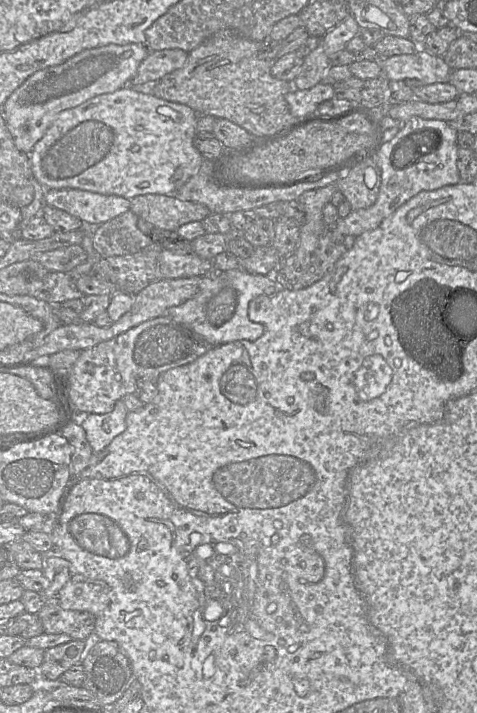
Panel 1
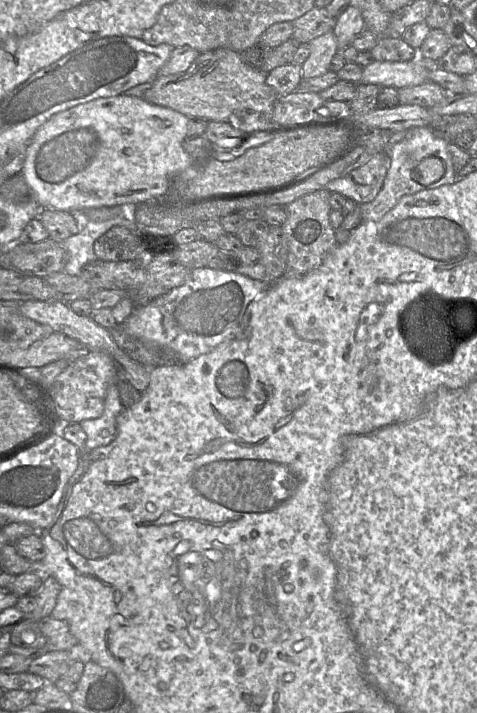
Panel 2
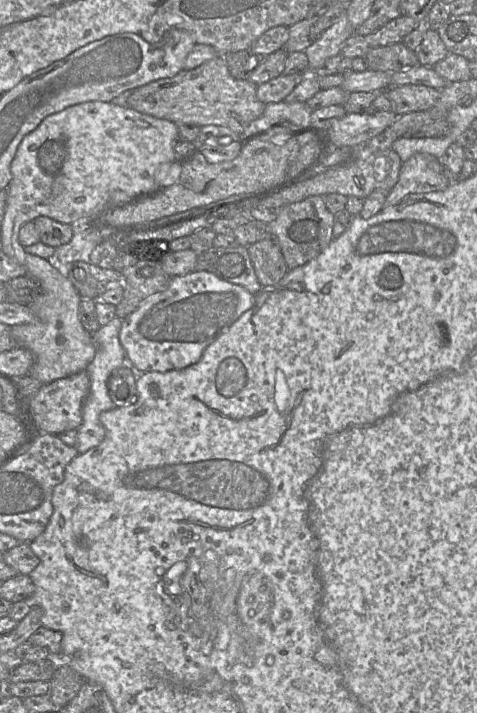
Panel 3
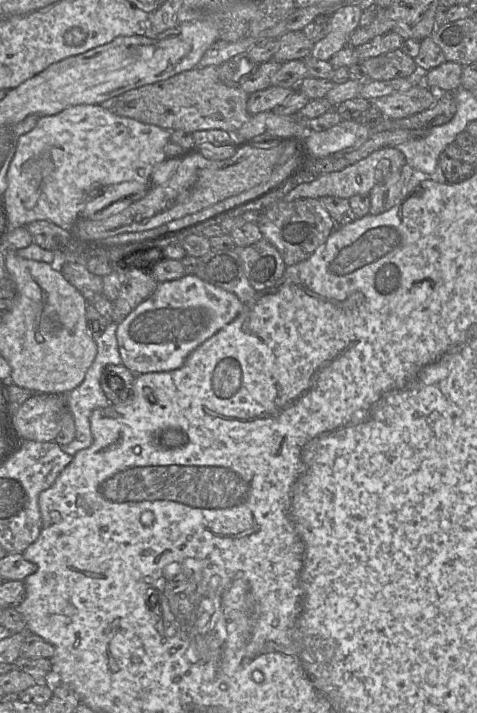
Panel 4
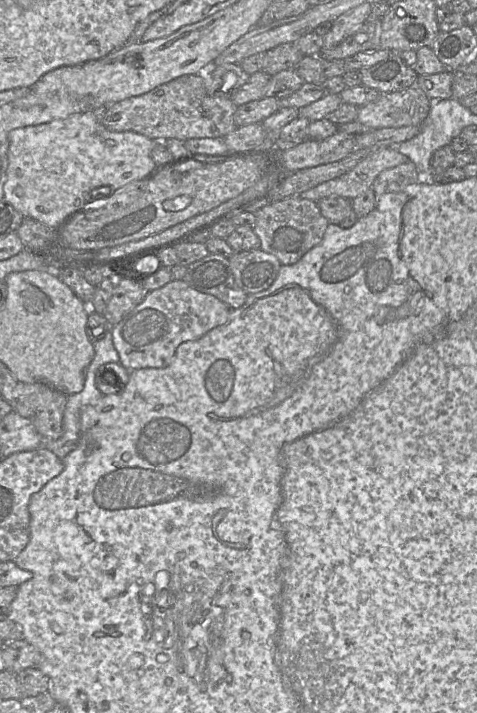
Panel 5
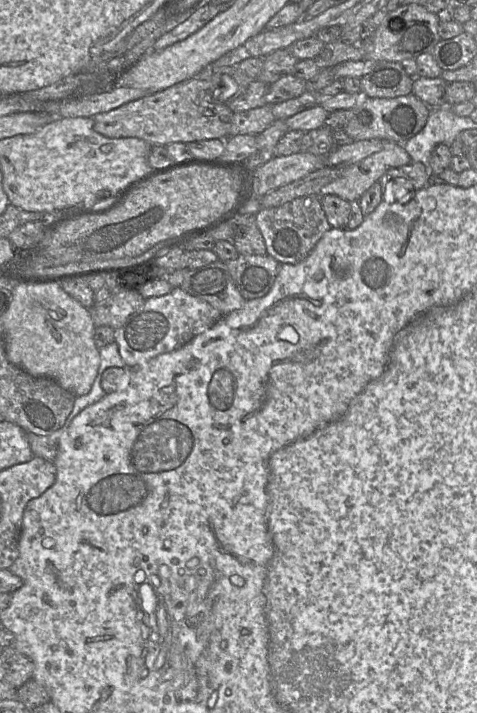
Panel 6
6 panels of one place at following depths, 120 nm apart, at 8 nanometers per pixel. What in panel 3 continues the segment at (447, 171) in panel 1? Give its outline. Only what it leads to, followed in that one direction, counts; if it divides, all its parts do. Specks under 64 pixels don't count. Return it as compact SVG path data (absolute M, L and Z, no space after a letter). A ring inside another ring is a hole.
M416 153L402 163L399 178L388 192L385 206L394 206L410 194L444 189L450 184L438 158L429 153Z

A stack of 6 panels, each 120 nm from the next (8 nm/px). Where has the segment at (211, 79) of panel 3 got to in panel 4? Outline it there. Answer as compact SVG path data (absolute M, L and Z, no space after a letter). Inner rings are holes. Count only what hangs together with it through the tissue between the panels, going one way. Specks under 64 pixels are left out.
M218 66L196 67L167 80L145 85L116 97L115 114L151 124L169 131L188 133L203 130L237 131L249 120L249 94L240 87L231 87L219 79Z

